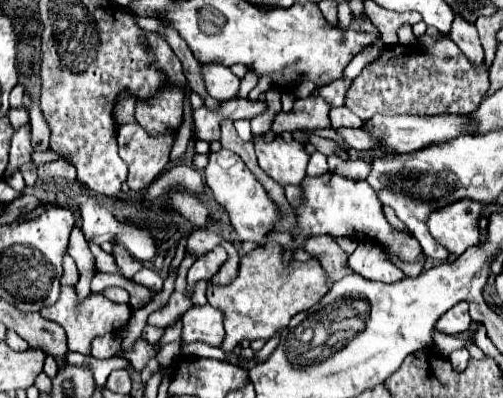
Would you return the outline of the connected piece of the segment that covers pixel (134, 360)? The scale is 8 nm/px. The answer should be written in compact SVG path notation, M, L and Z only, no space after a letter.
M139 338L139 340L133 344L133 348L131 348L129 352L125 352L123 356L125 356L125 358L131 362L131 366L139 372L139 370L143 370L143 364L147 364L147 360L149 360L151 356L157 356L157 352L153 350L153 346L151 346L147 340Z

